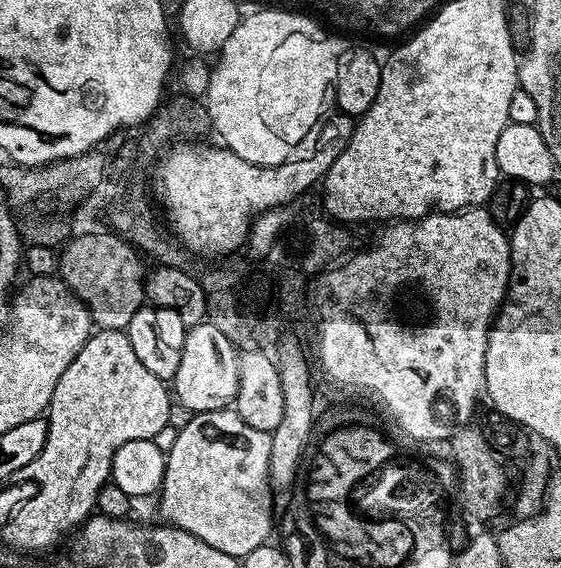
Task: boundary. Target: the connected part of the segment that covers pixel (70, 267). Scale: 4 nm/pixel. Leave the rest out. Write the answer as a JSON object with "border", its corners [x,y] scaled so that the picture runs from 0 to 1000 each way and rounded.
{"border":[[[207,410],[144,414],[128,417],[109,440],[103,488],[155,537],[164,569],[178,581],[225,583],[230,563],[258,537],[257,456],[226,423]]]}

